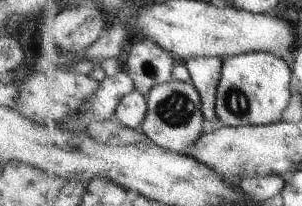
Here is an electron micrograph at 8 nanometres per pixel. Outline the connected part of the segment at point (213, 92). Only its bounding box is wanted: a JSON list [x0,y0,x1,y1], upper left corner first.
[186,57,224,122]

